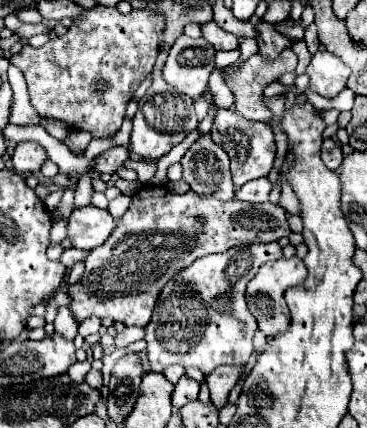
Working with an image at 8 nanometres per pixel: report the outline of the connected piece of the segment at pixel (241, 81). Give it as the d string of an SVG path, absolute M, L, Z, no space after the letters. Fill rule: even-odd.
M287 50L283 52L283 56L279 56L279 60L271 64L263 62L263 58L255 54L239 68L239 72L233 78L227 78L223 74L227 86L235 94L237 112L249 120L271 124L271 110L261 100L263 90L271 82L281 78L285 72L293 72L295 66L297 66L297 56L293 50Z

